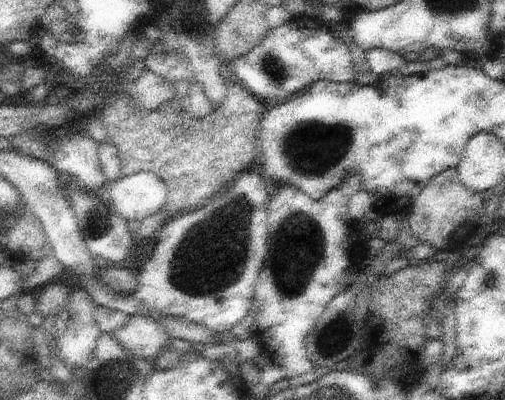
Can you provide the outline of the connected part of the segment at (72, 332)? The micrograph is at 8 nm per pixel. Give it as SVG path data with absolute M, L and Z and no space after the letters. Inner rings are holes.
M82 288L70 295L70 321L58 338L58 356L67 365L84 371L88 359L96 353L96 343L102 335L94 311L96 304Z

